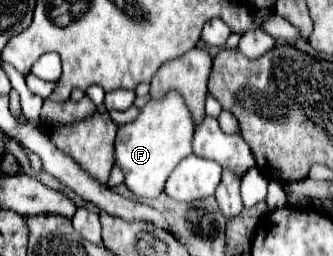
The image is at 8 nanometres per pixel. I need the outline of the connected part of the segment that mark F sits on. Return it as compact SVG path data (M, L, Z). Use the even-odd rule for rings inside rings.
M170 90L160 100L150 100L134 122L122 124L118 128L114 158L126 174L126 186L138 198L158 198L164 192L164 184L178 162L192 154L192 134L192 114L176 90Z

